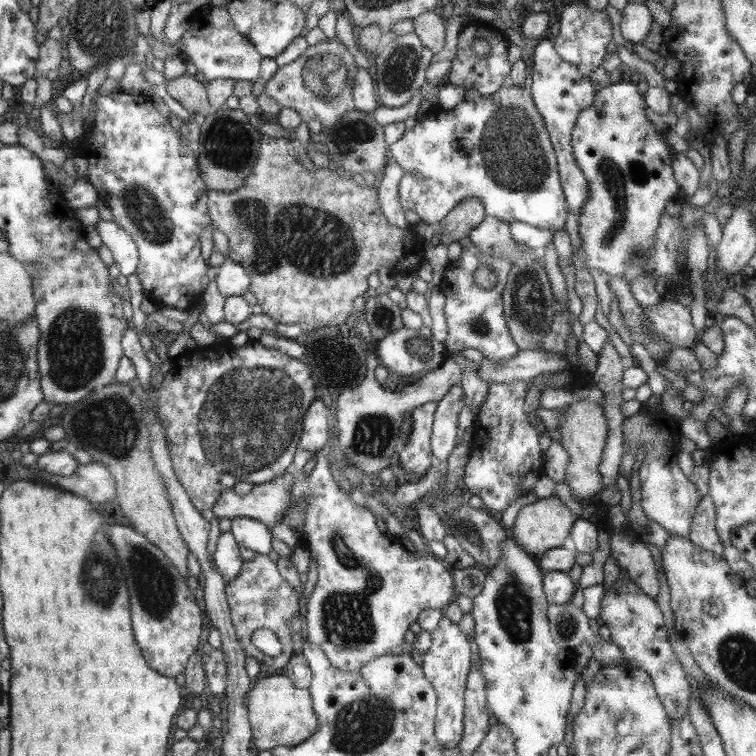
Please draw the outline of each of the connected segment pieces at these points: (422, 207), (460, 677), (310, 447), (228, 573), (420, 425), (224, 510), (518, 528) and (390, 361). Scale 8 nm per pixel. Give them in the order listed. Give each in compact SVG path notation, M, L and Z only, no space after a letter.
M511 85L487 97L468 87L465 90L466 95L456 108L436 116L429 113L418 119L412 130L407 129L400 140L387 146L388 155L405 173L399 185L400 205L404 212L414 210L421 222L434 226L464 200L478 198L484 203L486 215L502 222L524 222L542 230L562 230L567 223L568 210L558 155L531 91L527 87Z
M443 617L439 626L431 633L432 646L425 655L424 673L429 681L439 692L439 718L436 719L436 737L446 750L458 746L463 738L464 731L464 692L466 682L471 672L470 643L466 635L460 630L458 624L453 624L448 618Z
M316 400L307 411L303 422L303 436L300 446L308 452L317 453L328 442L328 406Z
M232 531L220 533L216 552L213 554L213 562L216 570L224 577L226 585L240 573L244 560Z
M432 402L416 407L416 410L412 411L412 420L415 421L415 426L412 427L412 435L410 435L409 440L406 441L404 449L400 450L400 456L398 459L398 462L400 462L400 468L404 468L404 472L408 472L408 474L412 472L412 474L421 477L436 461L434 450L431 448L431 436L434 434L435 410L438 407L438 403Z
M292 469L279 479L272 480L270 482L254 485L250 493L240 496L233 488L224 491L224 494L220 495L219 502L216 502L215 506L212 507L212 511L218 519L230 518L236 519L239 517L251 518L254 520L262 521L266 524L266 527L270 529L270 532L274 530L276 523L280 523L287 519L286 515L288 511L288 506L291 506L292 500L292 483L296 483L296 475Z
M553 494L547 498L538 498L537 501L523 506L510 530L512 531L512 538L519 545L532 556L539 557L551 548L562 547L577 520L578 518L570 512L570 508L566 508Z
M403 326L377 341L376 349L381 365L388 367L391 375L396 372L409 379L417 378L440 367L448 355L445 344L434 339L432 333L424 326L420 329Z

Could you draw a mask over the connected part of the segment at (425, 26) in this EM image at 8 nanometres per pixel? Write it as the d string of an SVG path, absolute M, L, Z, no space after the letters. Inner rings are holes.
M426 11L413 21L416 35L424 47L433 54L440 52L445 45L445 22L437 11Z

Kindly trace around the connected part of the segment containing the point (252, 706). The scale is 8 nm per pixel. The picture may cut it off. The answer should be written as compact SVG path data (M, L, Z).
M281 674L260 679L247 692L247 708L250 710L251 730L254 744L259 751L279 746L295 747L311 739L318 731L318 717L309 689L301 689Z

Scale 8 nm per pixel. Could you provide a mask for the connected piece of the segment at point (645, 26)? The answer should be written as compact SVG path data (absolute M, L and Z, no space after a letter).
M628 2L622 9L620 29L623 37L632 43L646 40L654 18L645 2Z

